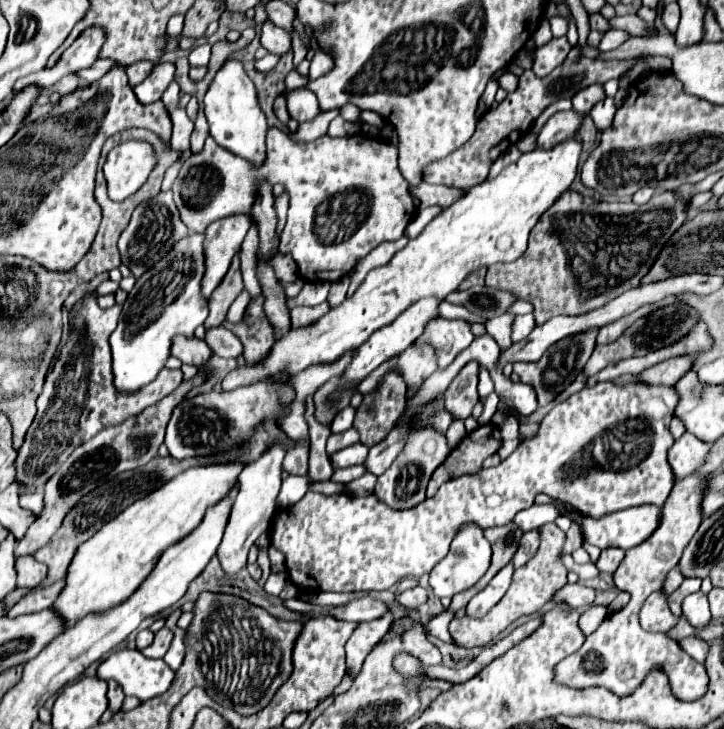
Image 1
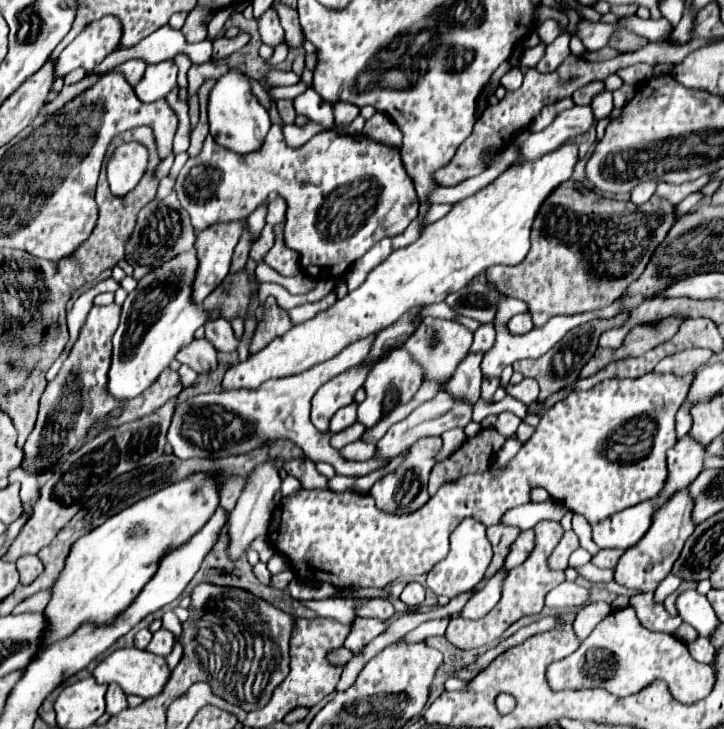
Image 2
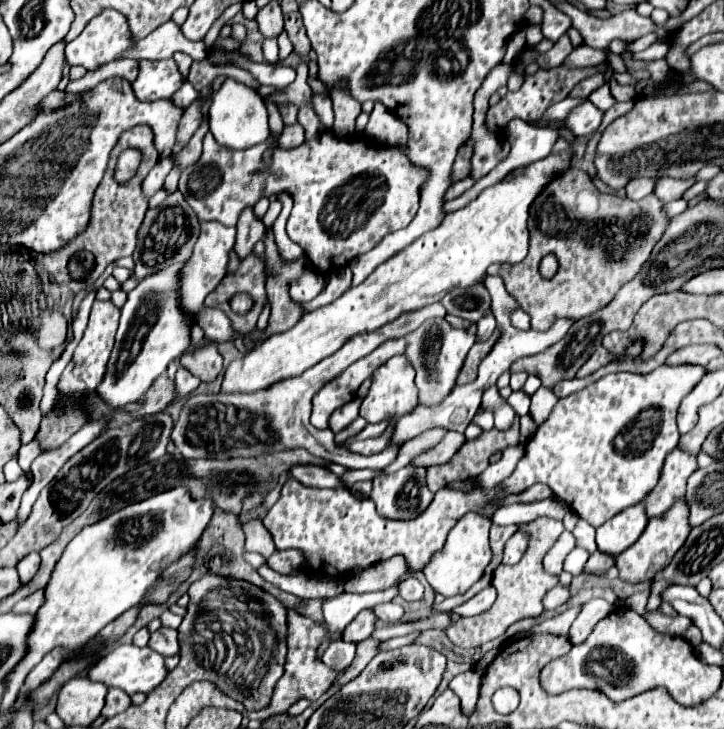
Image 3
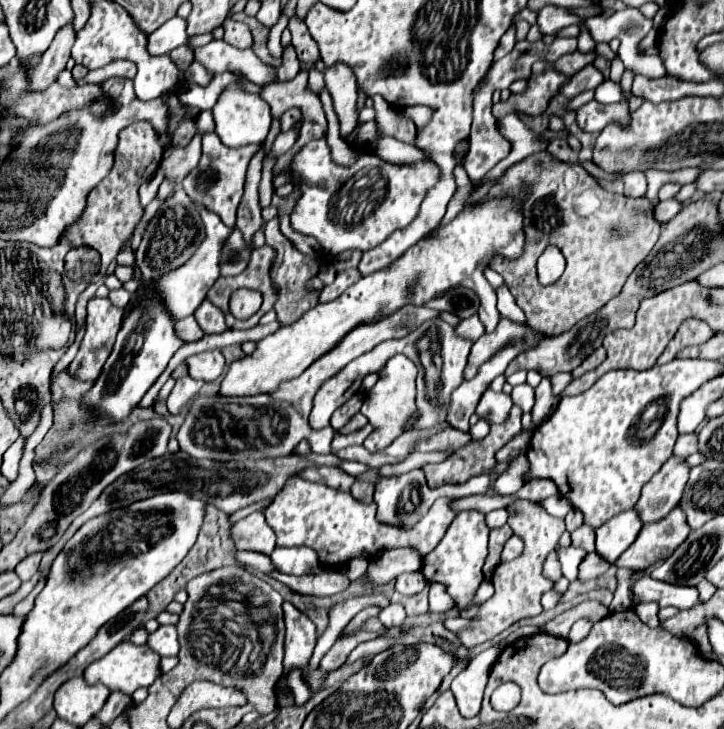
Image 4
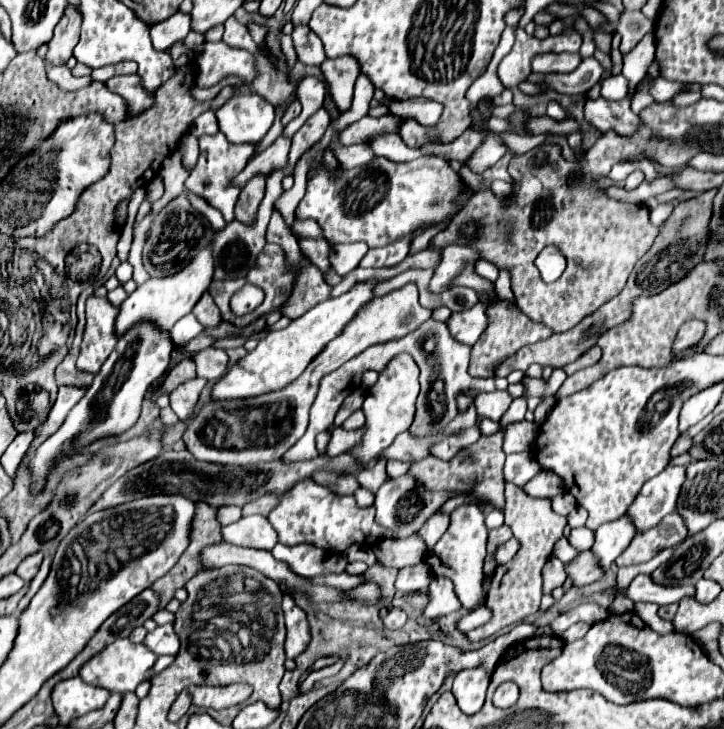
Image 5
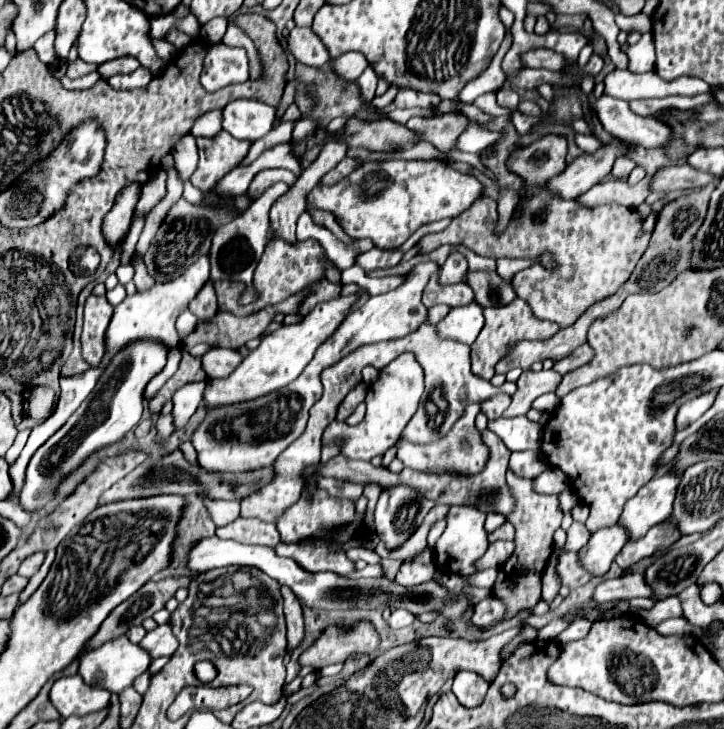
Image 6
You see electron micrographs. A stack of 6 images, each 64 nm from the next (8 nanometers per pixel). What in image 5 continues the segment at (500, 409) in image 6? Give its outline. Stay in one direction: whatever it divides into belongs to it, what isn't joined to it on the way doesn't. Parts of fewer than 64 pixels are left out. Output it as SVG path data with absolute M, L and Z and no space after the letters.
M506 390L482 394L482 396L478 396L478 400L474 400L478 414L484 418L490 418L490 420L500 420L502 414L506 412L506 408L510 406L510 402L512 402L512 396Z

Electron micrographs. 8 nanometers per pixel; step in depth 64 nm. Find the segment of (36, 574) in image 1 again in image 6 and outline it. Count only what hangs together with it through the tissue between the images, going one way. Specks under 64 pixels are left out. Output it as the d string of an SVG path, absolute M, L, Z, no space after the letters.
M36 552L36 554L28 556L28 558L22 562L22 566L20 566L18 574L20 574L20 576L30 578L30 576L34 576L34 574L38 572L38 568L42 566L42 562L44 562L44 554L42 554L42 552Z

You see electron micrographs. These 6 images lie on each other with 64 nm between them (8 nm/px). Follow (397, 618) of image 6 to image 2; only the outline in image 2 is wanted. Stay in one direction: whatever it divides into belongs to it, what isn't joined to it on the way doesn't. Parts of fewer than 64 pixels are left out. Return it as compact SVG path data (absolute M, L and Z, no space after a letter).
M370 600L366 602L360 610L358 610L358 616L366 616L366 618L378 618L378 620L394 620L398 616L396 608L392 606L390 600Z

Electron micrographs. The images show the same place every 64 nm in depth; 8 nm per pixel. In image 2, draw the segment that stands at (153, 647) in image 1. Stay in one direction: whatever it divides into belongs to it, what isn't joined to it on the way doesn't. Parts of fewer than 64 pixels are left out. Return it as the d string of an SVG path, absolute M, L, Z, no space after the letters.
M164 628L154 632L152 642L146 646L148 652L154 652L158 656L168 656L172 652L172 648L174 648L174 634L170 630L164 630Z

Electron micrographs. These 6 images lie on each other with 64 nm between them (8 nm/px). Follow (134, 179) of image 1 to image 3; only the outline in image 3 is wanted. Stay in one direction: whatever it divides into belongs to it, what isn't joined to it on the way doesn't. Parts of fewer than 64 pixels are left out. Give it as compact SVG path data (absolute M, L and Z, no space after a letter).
M126 150L120 158L118 158L118 166L116 166L116 180L118 182L126 182L130 176L134 176L134 170L140 164L140 152L138 150Z

